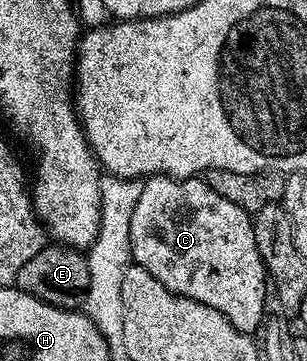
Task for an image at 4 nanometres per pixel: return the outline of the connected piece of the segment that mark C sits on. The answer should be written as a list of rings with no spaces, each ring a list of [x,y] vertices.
[[[156,174],[142,182],[140,198],[132,215],[130,257],[133,265],[152,272],[152,276],[156,276],[156,280],[160,280],[160,284],[164,284],[164,288],[168,288],[173,294],[191,298],[200,304],[208,304],[208,308],[216,308],[216,312],[220,312],[229,320],[232,328],[253,335],[261,324],[265,312],[265,298],[268,295],[268,275],[260,252],[256,248],[256,236],[251,215],[244,208],[236,208],[236,204],[232,204],[232,200],[224,200],[224,196],[212,192],[212,188],[208,188],[208,184],[201,177],[169,178],[166,174]]]

